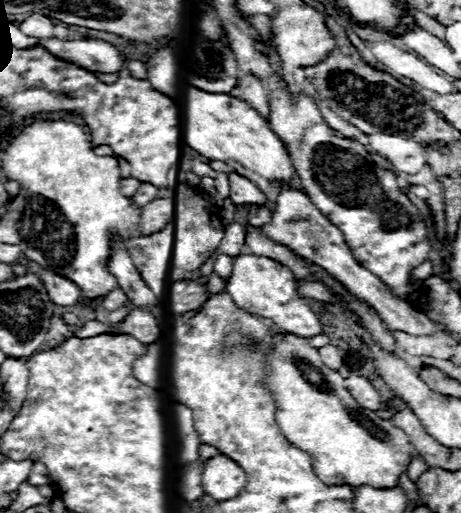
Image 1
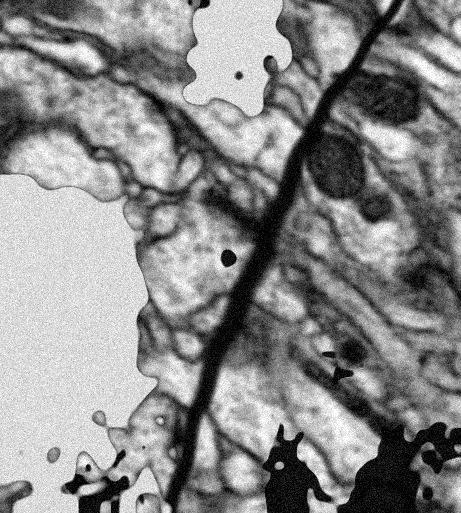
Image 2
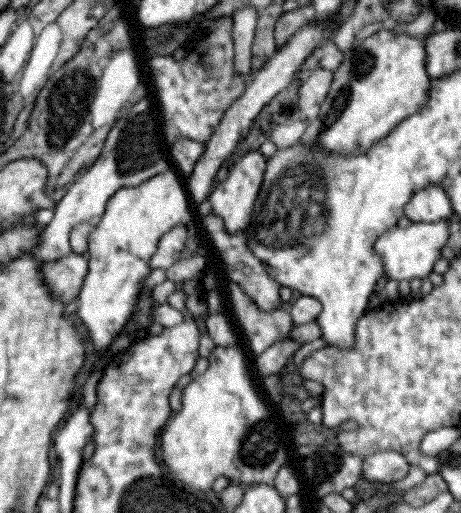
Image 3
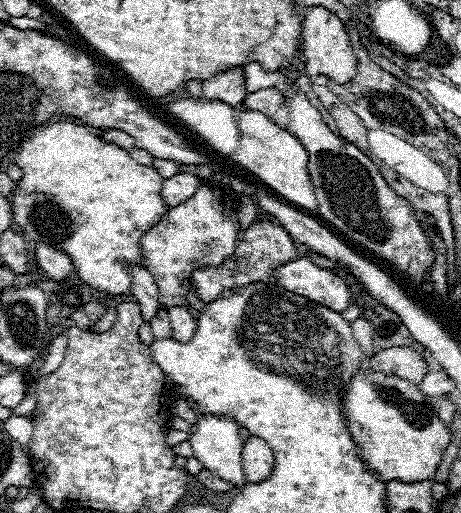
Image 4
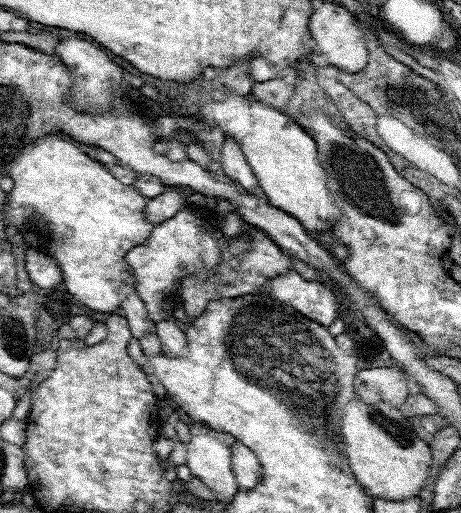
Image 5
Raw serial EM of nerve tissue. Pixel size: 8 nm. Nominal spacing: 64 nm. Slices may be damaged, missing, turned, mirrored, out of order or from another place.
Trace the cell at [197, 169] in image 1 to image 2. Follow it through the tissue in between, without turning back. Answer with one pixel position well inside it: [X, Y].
[224, 175]

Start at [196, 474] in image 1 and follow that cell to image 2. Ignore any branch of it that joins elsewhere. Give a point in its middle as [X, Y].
[208, 485]

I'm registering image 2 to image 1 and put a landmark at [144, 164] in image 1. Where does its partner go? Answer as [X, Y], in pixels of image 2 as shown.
[146, 169]

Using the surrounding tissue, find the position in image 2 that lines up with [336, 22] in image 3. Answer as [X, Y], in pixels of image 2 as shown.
[435, 411]

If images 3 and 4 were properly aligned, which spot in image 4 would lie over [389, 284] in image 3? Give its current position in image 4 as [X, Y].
[188, 413]

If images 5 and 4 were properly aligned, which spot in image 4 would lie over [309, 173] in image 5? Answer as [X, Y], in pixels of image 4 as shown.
[300, 183]

